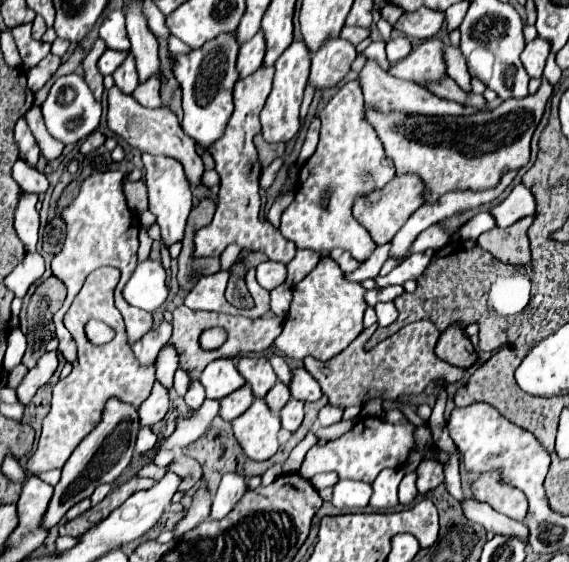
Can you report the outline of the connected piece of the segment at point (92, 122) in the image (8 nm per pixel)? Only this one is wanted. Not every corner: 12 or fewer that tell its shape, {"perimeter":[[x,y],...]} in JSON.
{"perimeter":[[82,76],[54,82],[48,132],[76,144],[98,128],[102,106]]}

